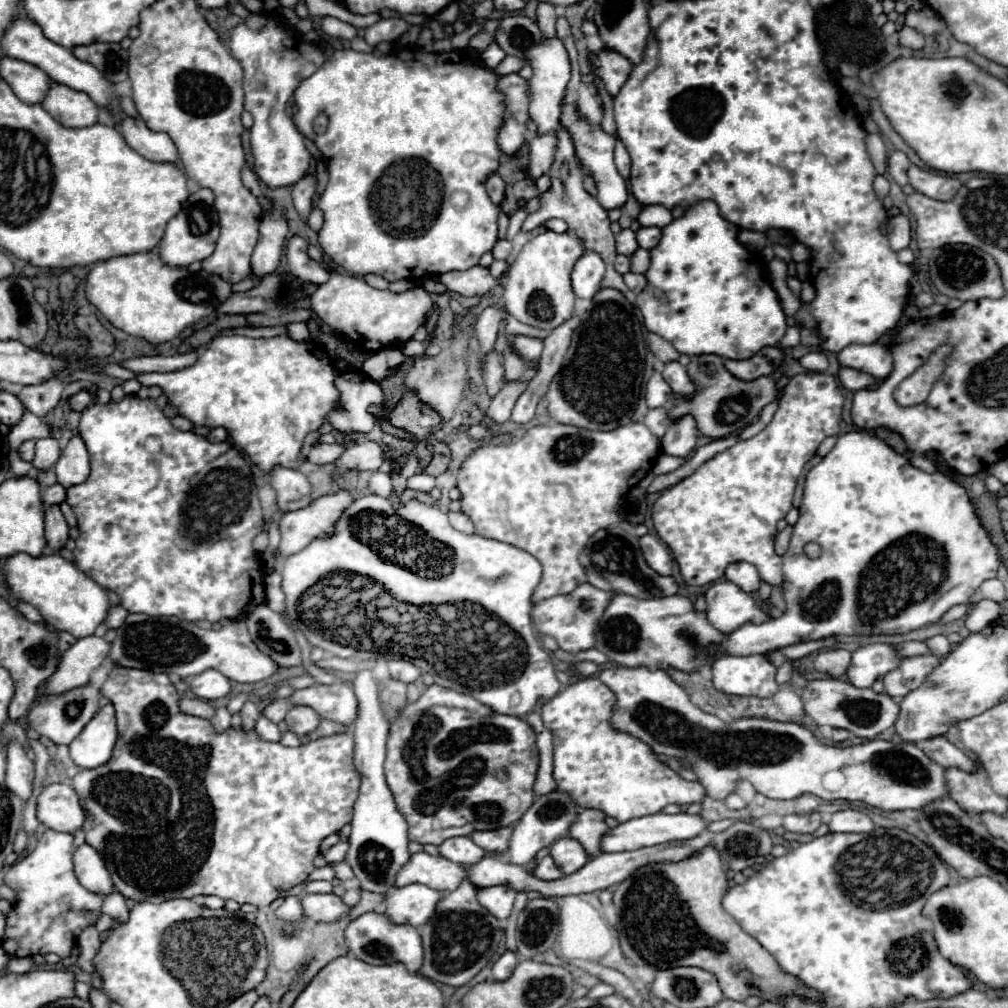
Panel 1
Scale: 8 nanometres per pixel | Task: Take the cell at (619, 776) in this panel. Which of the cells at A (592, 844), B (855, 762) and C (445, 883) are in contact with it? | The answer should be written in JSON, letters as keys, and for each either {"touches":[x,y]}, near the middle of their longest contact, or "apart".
{"A":{"touches":[594,808]},"B":{"touches":[611,717]},"C":"apart"}

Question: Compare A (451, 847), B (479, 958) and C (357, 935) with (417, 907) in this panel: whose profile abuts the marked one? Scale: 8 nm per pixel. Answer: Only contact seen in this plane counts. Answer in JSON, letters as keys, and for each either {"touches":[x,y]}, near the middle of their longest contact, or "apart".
{"A":"apart","B":{"touches":[434,911]},"C":{"touches":[396,923]}}

